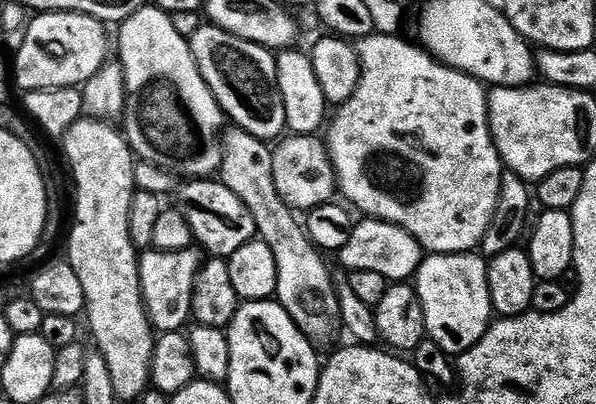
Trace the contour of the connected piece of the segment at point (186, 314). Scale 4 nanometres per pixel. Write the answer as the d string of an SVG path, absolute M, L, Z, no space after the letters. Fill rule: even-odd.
M152 248L144 251L140 255L141 263L141 291L145 297L145 309L149 312L149 320L154 327L161 332L177 332L182 329L181 325L190 321L193 312L193 289L197 273L201 271L203 265L202 251L197 248L188 250L176 250L175 252L165 252Z

